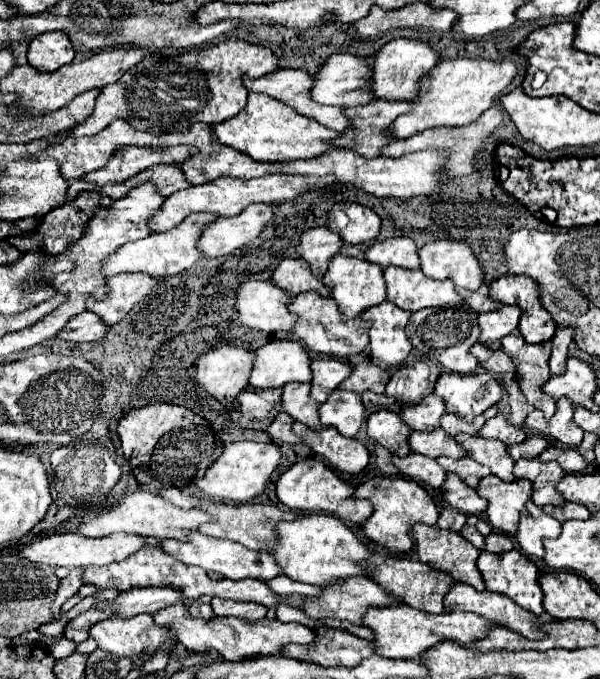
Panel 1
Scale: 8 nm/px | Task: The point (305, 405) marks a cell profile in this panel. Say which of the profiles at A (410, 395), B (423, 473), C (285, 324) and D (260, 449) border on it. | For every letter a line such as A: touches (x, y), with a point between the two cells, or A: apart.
A: apart
B: apart
C: apart
D: apart

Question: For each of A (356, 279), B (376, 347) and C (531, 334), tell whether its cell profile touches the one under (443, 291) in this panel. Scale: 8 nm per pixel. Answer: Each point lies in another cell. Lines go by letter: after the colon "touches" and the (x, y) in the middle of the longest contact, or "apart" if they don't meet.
A: touches (385, 283)
B: touches (399, 306)
C: apart

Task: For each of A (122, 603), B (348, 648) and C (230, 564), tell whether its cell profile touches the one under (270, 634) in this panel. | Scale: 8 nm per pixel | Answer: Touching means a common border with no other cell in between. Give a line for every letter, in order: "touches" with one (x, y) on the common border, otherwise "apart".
A: touches (167, 606)
B: touches (300, 644)
C: apart

